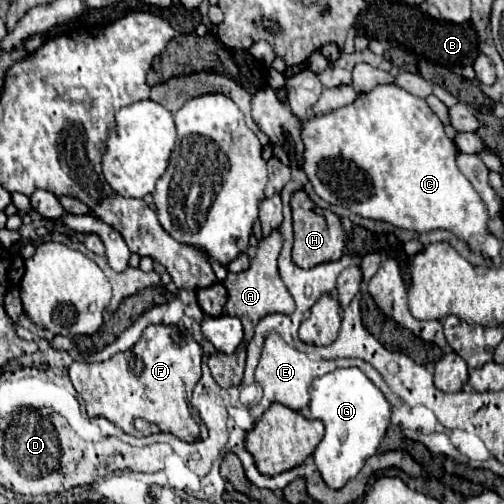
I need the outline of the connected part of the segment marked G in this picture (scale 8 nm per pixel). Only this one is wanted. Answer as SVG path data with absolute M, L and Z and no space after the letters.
M334 369L316 377L310 385L310 419L320 419L326 427L324 439L314 451L314 461L328 487L340 489L358 475L364 461L378 451L390 425L392 407L384 393L358 369Z

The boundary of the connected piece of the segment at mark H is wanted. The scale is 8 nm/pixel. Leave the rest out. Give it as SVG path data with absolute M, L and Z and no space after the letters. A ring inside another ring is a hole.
M296 191L290 205L292 205L292 217L294 217L294 249L292 249L294 263L302 269L310 269L318 263L340 259L344 251L344 227L338 215L314 205L304 191ZM318 213L324 213L324 217Z

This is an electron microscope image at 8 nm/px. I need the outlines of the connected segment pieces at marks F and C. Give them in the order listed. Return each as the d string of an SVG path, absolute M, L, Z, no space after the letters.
M150 325L140 341L124 351L116 353L112 359L102 363L72 363L70 365L70 379L78 391L78 395L84 399L86 413L90 417L106 417L116 427L120 427L124 433L133 436L148 436L153 433L174 433L182 441L196 441L198 439L198 423L194 421L190 412L187 394L192 394L196 383L200 379L200 359L202 359L202 347L196 343L196 339L180 325Z
M378 85L368 93L360 93L352 105L304 119L300 135L304 141L302 169L314 191L326 203L346 205L356 215L386 221L416 233L448 229L468 241L470 249L500 265L500 241L488 233L488 211L470 181L456 167L458 149L444 133L444 123L432 113L424 99L396 85Z

